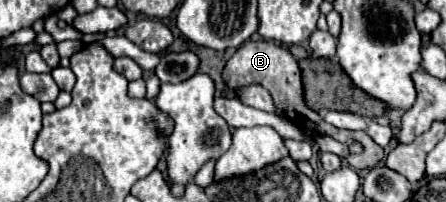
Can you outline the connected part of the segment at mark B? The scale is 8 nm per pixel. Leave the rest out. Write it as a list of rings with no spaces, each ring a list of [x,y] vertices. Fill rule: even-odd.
[[[246,41],[226,63],[224,69],[224,81],[230,89],[238,89],[242,85],[250,85],[250,83],[262,83],[274,97],[274,103],[278,107],[278,111],[282,115],[288,115],[288,119],[298,125],[300,129],[312,129],[318,131],[322,135],[330,135],[336,141],[342,143],[354,143],[360,141],[364,145],[364,153],[360,155],[350,155],[348,157],[348,165],[354,167],[356,171],[360,169],[370,169],[374,165],[378,165],[380,161],[384,161],[384,149],[380,145],[376,145],[372,141],[372,137],[366,131],[346,131],[346,129],[336,129],[334,125],[326,123],[316,111],[312,111],[306,101],[304,101],[304,87],[302,87],[302,75],[300,75],[300,67],[296,63],[296,59],[292,57],[292,53],[288,51],[288,47],[282,47],[274,41]]]

